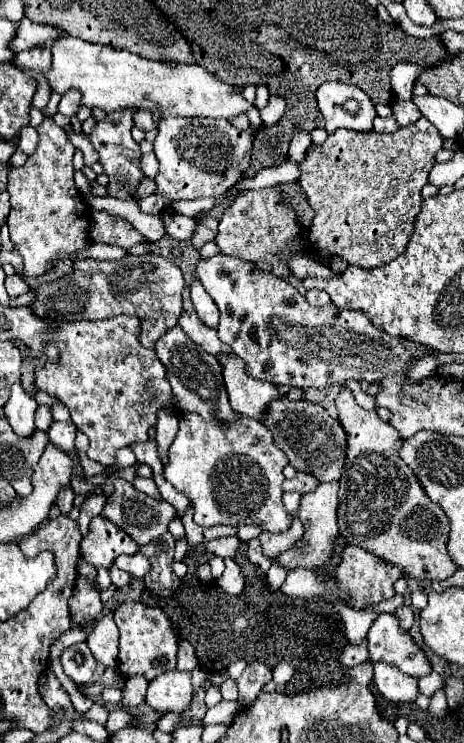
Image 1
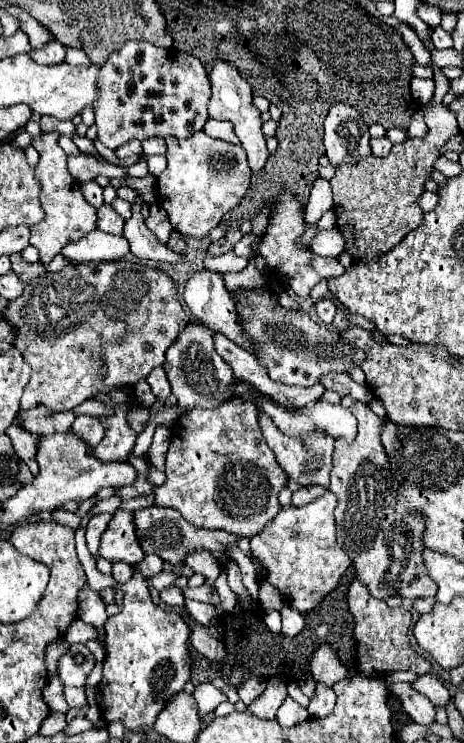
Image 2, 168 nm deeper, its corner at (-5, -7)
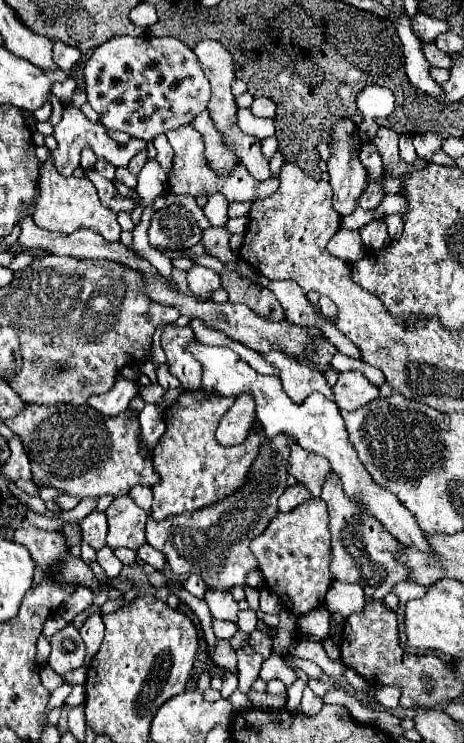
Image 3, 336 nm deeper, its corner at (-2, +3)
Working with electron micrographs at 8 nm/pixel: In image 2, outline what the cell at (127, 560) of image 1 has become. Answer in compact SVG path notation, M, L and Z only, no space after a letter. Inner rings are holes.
M148 554L148 556L144 556L134 568L140 570L146 580L150 580L152 576L156 576L156 574L162 570L162 564L164 564L164 562L162 562L156 554Z

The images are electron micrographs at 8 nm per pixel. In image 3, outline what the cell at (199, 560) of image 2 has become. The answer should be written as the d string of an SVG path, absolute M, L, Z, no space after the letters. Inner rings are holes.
M207 588L205 590L205 602L209 604L209 610L213 614L213 618L221 618L221 620L231 620L237 622L237 602L233 600L233 596L221 588Z

